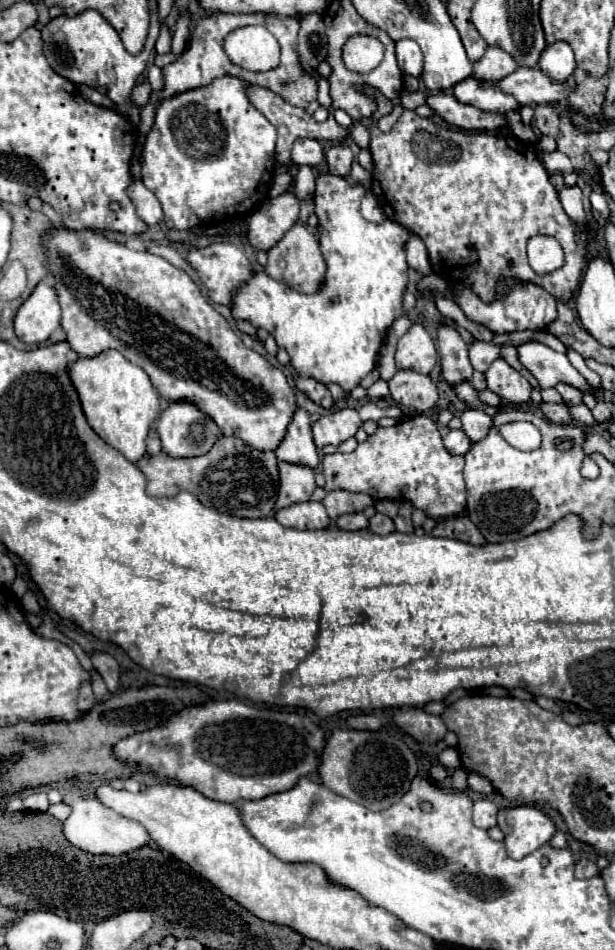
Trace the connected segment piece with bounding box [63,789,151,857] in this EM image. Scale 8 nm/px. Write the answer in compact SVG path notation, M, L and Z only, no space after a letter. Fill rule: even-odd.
M69 789L65 793L65 799L63 799L67 805L71 805L71 815L65 819L63 823L63 833L67 837L67 841L85 851L85 853L93 853L93 855L125 855L129 851L135 851L135 849L141 849L145 845L151 843L151 837L147 835L147 831L135 823L135 821L127 821L123 817L119 817L117 813L109 811L107 807L103 807L95 797L85 797L81 793L73 793L73 789Z

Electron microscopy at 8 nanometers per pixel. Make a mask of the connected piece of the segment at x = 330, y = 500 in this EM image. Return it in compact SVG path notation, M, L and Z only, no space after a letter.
M331 491L323 499L323 505L331 519L337 519L347 513L363 511L365 507L373 505L373 499L365 493L351 493L351 491Z

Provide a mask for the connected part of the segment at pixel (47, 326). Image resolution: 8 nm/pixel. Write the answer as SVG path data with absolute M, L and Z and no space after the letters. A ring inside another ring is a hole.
M39 281L29 299L15 315L15 335L27 343L43 343L59 327L61 309L55 289L47 281Z

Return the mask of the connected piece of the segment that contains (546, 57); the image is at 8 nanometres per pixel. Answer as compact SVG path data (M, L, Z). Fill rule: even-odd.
M557 41L547 45L539 59L539 69L555 83L565 83L575 71L575 57L573 49L565 41Z

